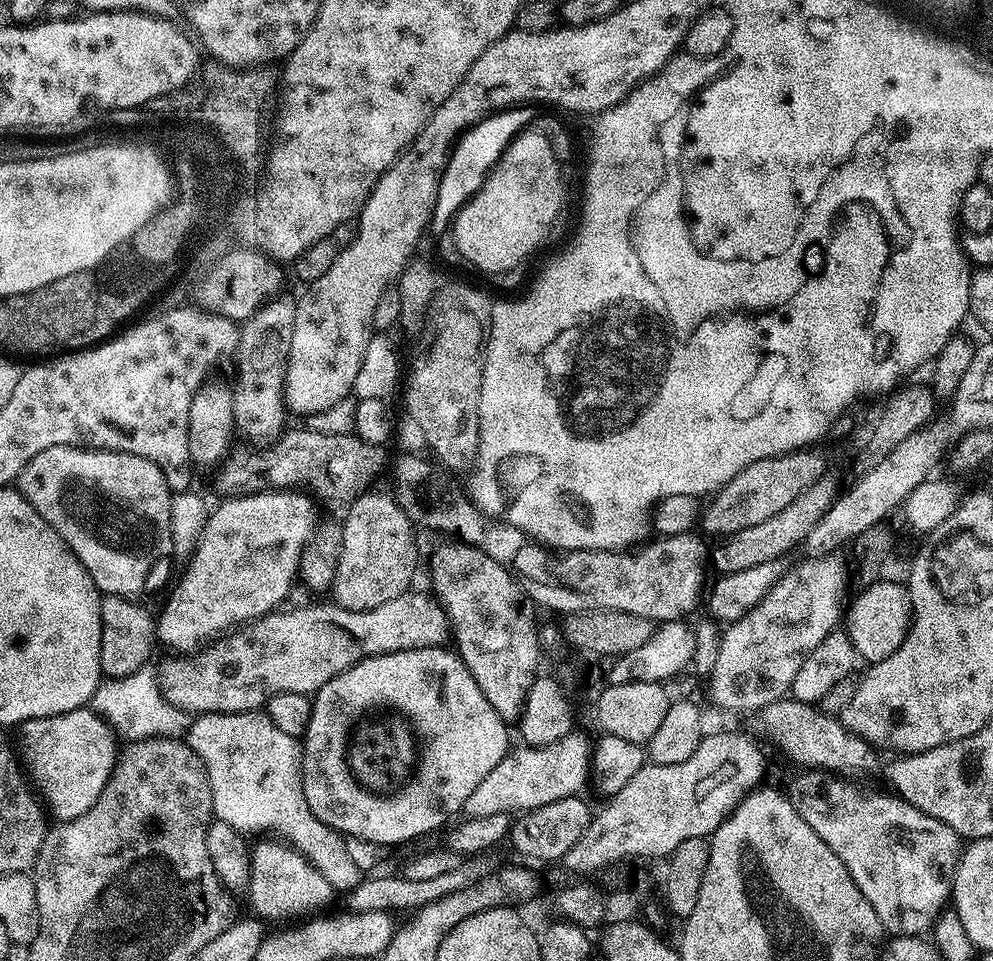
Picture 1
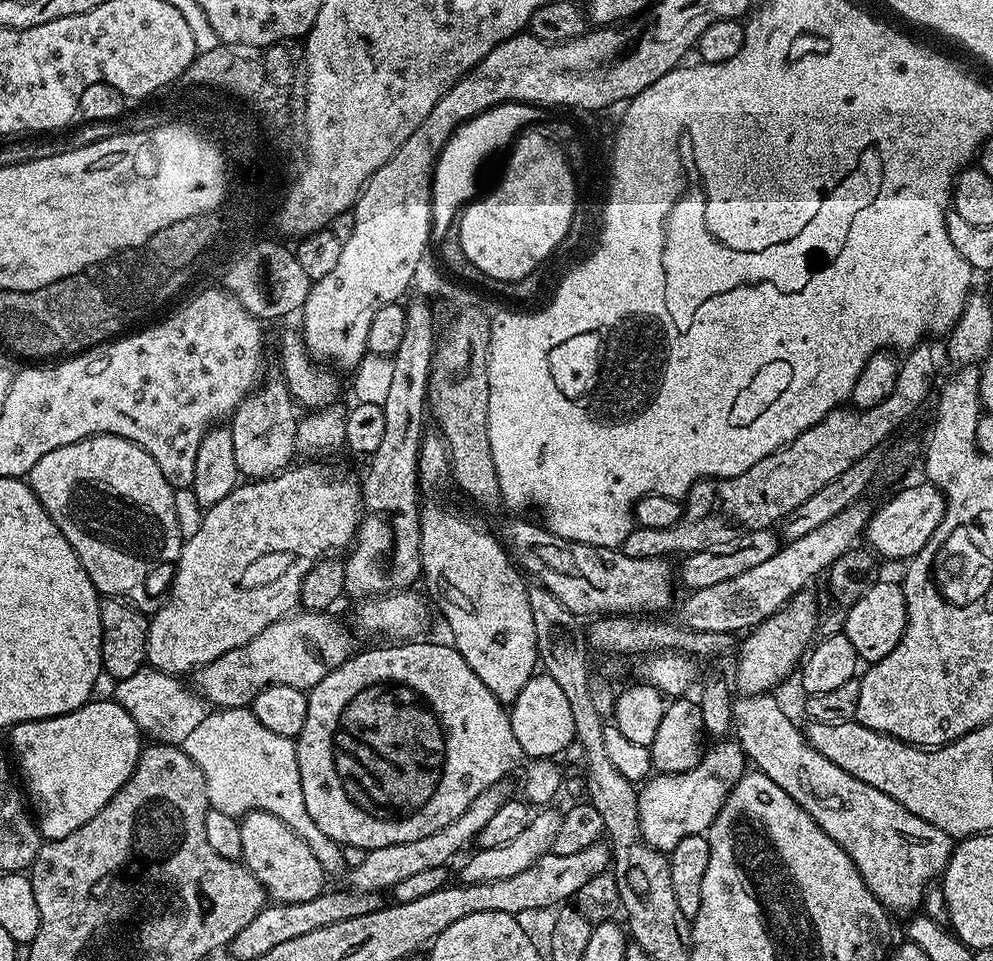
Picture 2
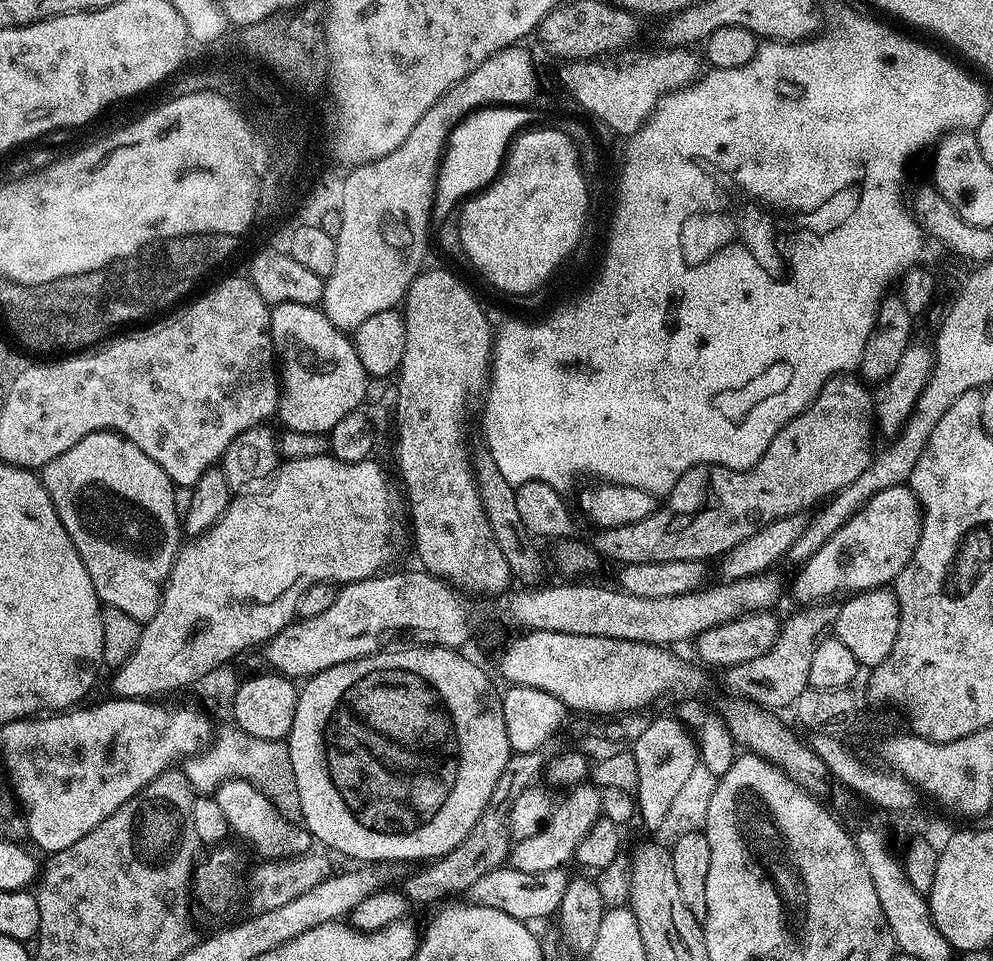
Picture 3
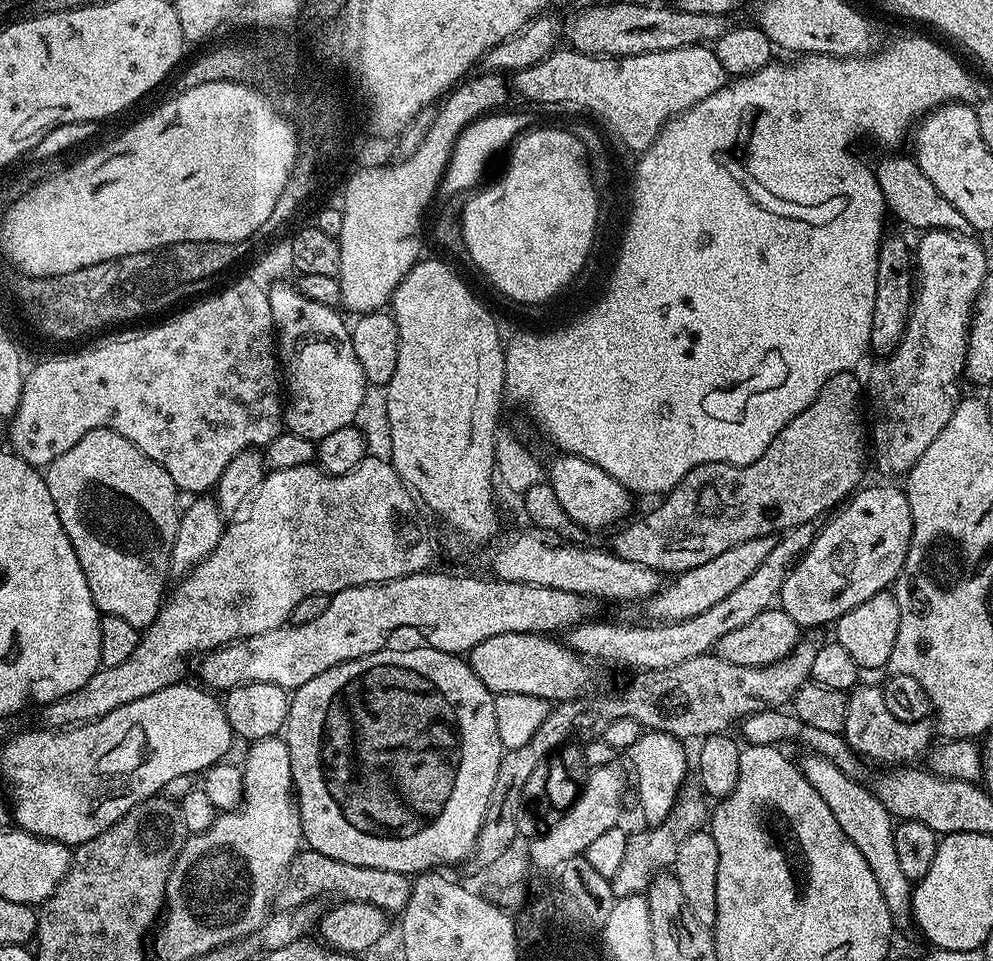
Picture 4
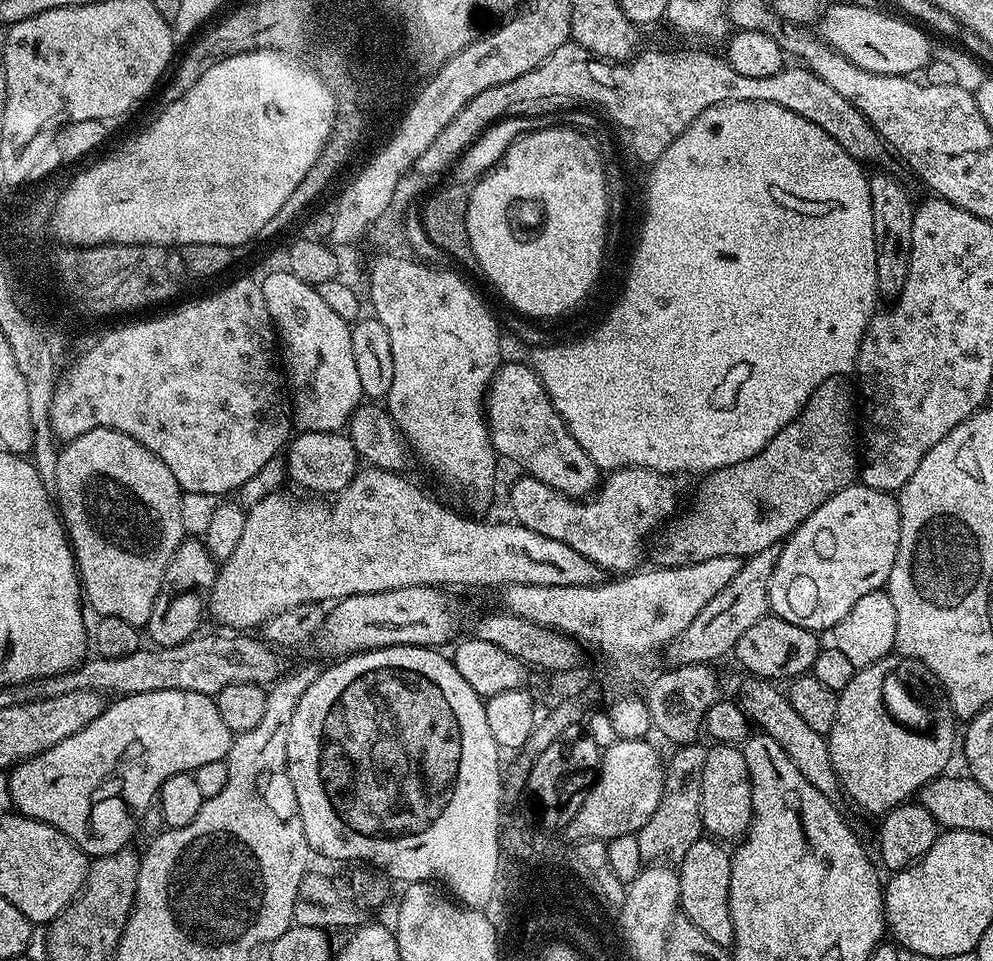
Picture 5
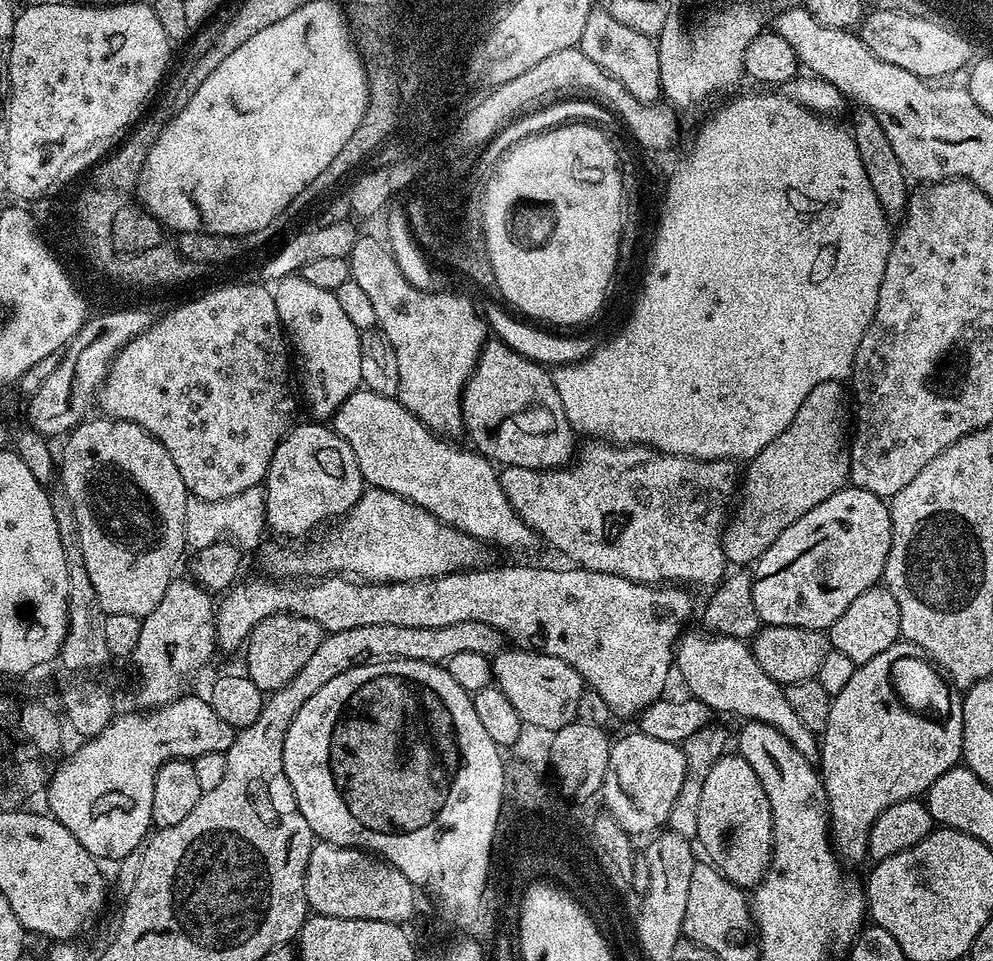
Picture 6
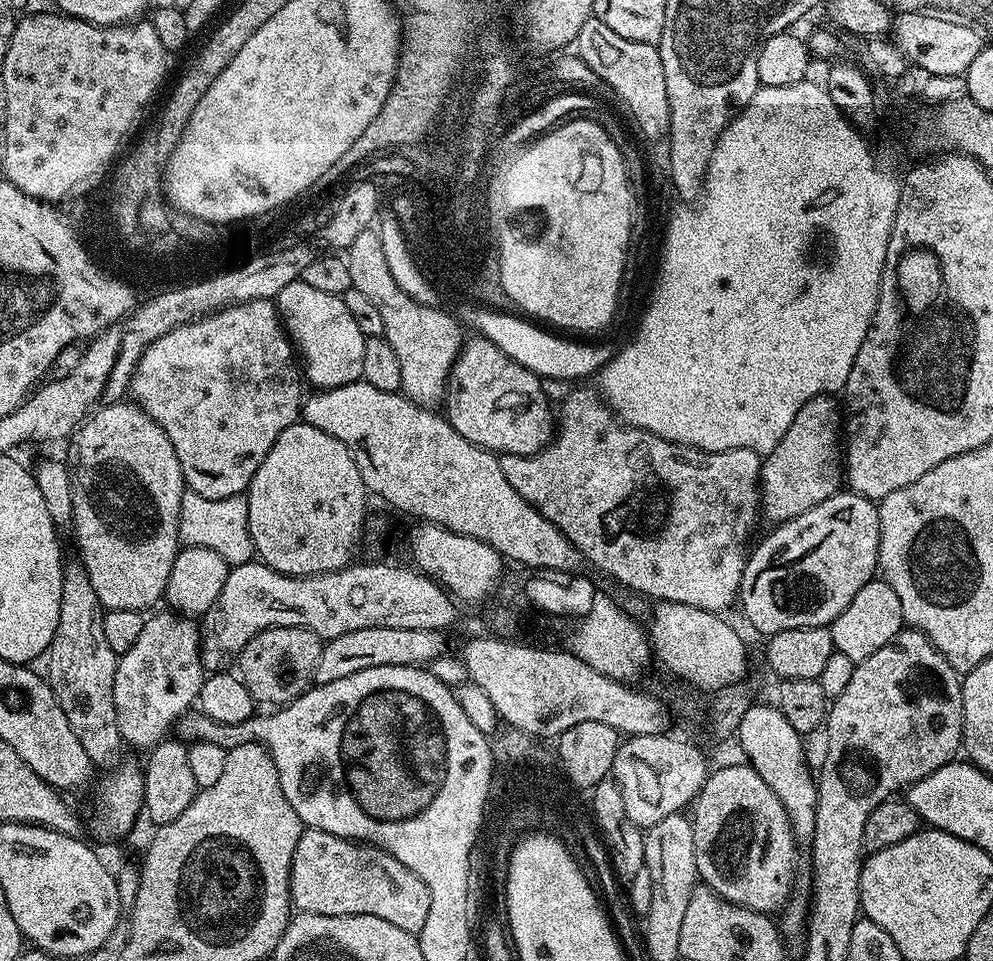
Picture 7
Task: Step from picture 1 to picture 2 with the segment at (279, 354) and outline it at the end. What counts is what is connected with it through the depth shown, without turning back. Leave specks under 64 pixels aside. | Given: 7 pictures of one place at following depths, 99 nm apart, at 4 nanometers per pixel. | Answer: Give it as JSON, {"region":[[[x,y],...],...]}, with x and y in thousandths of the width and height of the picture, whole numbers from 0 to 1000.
{"region":[[[267,394],[264,402],[249,412],[232,434],[236,456],[236,481],[239,492],[246,497],[277,495],[291,482],[289,479],[298,470],[300,425],[285,394],[277,394]]]}

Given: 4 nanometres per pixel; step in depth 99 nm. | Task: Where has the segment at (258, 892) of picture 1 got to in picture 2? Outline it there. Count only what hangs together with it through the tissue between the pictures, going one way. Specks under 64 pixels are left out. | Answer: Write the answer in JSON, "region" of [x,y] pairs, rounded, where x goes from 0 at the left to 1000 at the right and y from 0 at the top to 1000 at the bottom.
{"region":[[[268,844],[249,845],[242,853],[244,866],[243,894],[247,902],[260,914],[269,933],[281,941],[303,941],[327,927],[328,908],[308,876],[283,852]]]}

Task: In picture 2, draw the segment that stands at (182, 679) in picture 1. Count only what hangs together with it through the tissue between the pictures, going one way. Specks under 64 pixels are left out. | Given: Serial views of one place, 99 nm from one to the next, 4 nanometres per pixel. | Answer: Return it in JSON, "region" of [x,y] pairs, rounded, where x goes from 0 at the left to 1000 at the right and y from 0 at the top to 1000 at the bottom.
{"region":[[[302,635],[297,639],[285,641],[280,647],[268,651],[268,656],[264,656],[264,660],[252,664],[252,668],[248,668],[248,672],[228,676],[228,681],[224,681],[224,685],[216,685],[216,689],[196,696],[196,719],[210,734],[224,738],[251,736],[263,716],[273,712],[313,718],[320,710],[324,710],[324,706],[328,706],[328,701],[332,701],[340,693],[347,691],[356,681],[356,673],[354,674],[355,655],[353,652],[350,655],[340,642],[334,640],[338,639]]]}

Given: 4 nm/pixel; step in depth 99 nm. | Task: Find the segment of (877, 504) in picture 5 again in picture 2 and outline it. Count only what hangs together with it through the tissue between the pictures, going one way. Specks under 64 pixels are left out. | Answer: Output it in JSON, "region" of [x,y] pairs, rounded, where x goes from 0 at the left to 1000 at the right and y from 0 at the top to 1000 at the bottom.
{"region":[[[934,502],[926,505],[918,504],[907,512],[902,512],[883,533],[879,532],[874,538],[872,546],[873,569],[881,574],[883,580],[894,583],[906,582],[913,584],[915,580],[923,579],[937,564],[937,556],[945,552],[946,538],[951,536],[955,521],[945,508]]]}

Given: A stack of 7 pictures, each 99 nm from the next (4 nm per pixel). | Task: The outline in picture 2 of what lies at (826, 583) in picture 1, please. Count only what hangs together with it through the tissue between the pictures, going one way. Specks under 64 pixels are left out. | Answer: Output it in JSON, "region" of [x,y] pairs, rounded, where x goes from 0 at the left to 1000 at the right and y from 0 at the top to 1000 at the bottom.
{"region":[[[818,614],[803,616],[785,636],[761,650],[744,667],[745,696],[741,699],[742,721],[750,724],[767,724],[776,721],[794,702],[803,698],[809,688],[828,645],[828,633],[822,630]]]}

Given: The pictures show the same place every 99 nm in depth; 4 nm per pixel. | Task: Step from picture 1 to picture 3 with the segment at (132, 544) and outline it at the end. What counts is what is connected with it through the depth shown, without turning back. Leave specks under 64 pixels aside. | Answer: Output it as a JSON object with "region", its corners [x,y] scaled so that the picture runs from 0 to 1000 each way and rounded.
{"region":[[[108,448],[87,452],[87,456],[83,456],[83,460],[70,464],[70,468],[58,472],[58,477],[54,477],[49,483],[44,484],[42,498],[50,514],[50,522],[54,522],[54,531],[58,531],[58,539],[62,539],[62,547],[66,547],[66,556],[70,556],[70,564],[75,564],[75,568],[83,581],[83,589],[87,589],[87,597],[91,597],[91,606],[95,606],[97,621],[101,623],[102,630],[127,635],[127,639],[131,639],[131,643],[142,647],[148,647],[151,643],[155,643],[155,639],[159,639],[159,631],[163,627],[163,609],[168,605],[169,598],[173,596],[173,586],[177,584],[177,575],[183,569],[183,561],[181,562],[183,540],[175,527],[178,505],[173,503],[167,489],[163,489],[163,485],[159,485],[159,481],[155,481],[155,477],[143,472],[143,468],[139,468],[139,464],[135,464],[133,458],[129,458],[120,450]]]}

